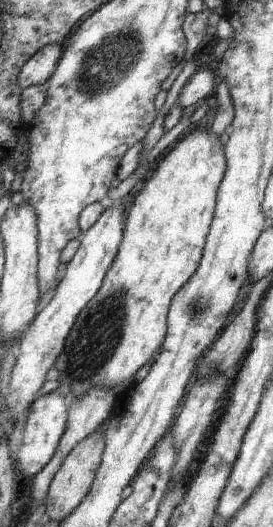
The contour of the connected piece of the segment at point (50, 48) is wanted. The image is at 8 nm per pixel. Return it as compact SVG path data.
M45 44L24 63L17 84L21 86L21 89L31 85L45 86L57 66L58 59L61 58L61 53L61 44Z

